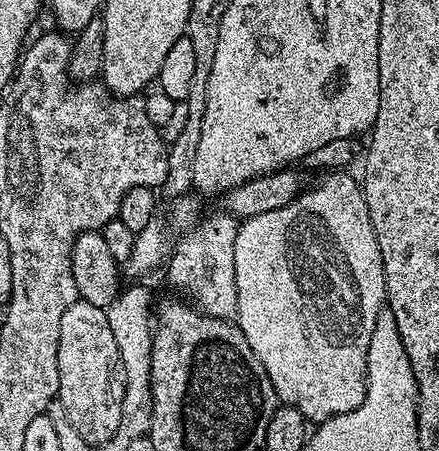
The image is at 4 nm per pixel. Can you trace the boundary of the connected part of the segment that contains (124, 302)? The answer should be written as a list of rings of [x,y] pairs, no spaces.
[[[133,286],[130,290],[122,289],[117,299],[107,308],[112,335],[118,345],[121,357],[121,373],[124,375],[123,412],[119,416],[119,425],[125,426],[125,434],[148,435],[151,420],[151,307],[153,298],[145,286]]]

